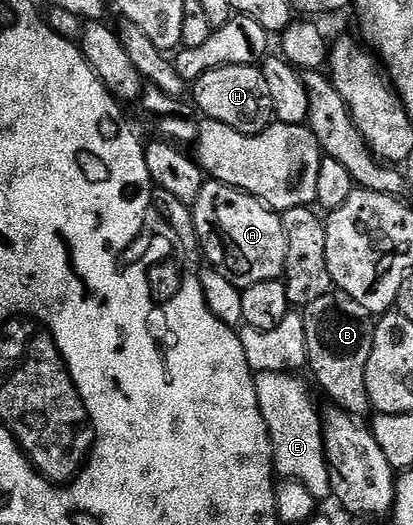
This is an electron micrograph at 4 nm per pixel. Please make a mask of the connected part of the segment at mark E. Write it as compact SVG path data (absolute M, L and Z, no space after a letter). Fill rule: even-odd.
M292 372L257 373L255 387L263 419L273 444L273 464L282 478L303 483L318 499L332 498L333 488L325 458L321 413L309 389Z

